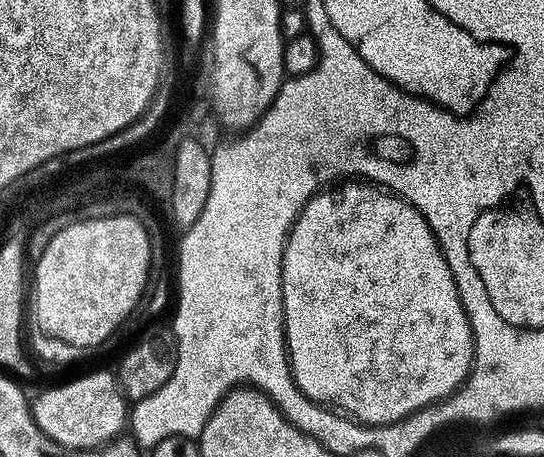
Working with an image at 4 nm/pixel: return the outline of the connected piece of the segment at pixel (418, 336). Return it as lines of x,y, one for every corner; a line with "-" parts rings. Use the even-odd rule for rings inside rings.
353,179
322,188
301,209
289,238
285,240
285,254
281,264
281,290
285,312
285,348
289,351
289,366
297,386
312,401
332,407
352,420
371,425
392,425
438,401
456,393
473,367
473,328
461,302
451,267
423,215
412,203
373,183

